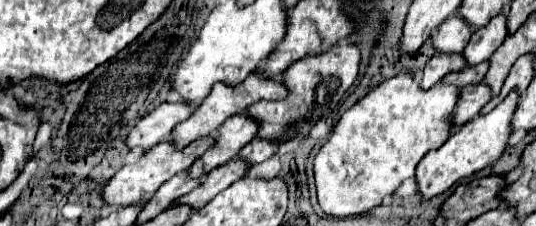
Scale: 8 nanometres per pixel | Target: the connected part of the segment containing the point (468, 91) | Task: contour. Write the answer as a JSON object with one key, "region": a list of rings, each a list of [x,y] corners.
{"region":[[[481,83],[481,85],[467,85],[465,89],[459,91],[459,101],[453,109],[453,127],[463,125],[471,121],[475,115],[479,115],[481,107],[489,103],[491,99],[491,89]]]}

